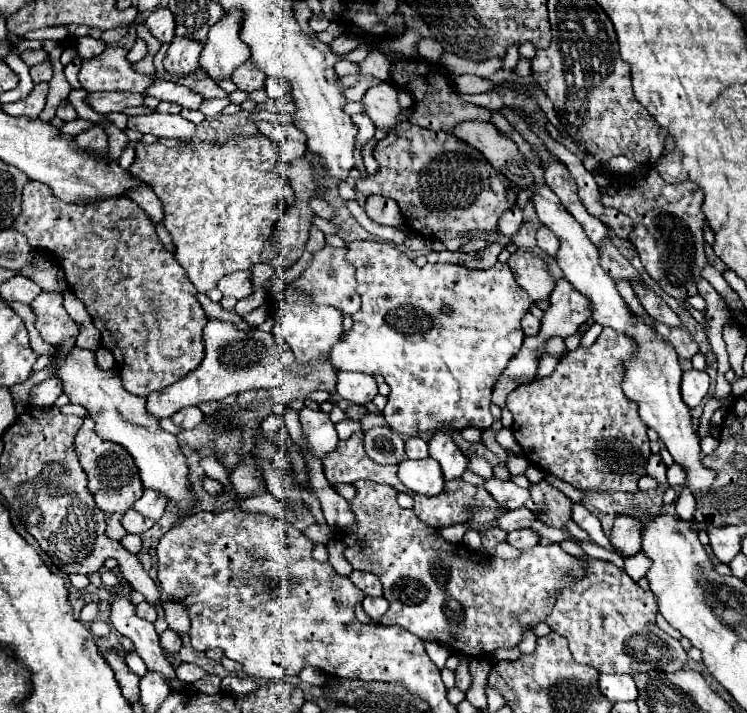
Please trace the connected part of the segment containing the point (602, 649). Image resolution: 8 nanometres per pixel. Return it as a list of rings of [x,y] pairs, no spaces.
[[[584,560],[586,574],[590,574],[582,584],[580,580],[572,580],[564,576],[562,586],[554,596],[554,606],[546,618],[546,624],[562,634],[568,640],[570,652],[576,662],[594,666],[602,674],[638,674],[638,672],[676,672],[682,670],[688,662],[686,650],[678,640],[670,638],[666,632],[656,628],[656,600],[652,600],[650,590],[642,590],[622,568],[604,560]]]

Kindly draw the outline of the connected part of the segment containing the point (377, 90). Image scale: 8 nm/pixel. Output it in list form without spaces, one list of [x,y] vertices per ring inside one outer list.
[[[382,82],[378,86],[372,86],[366,90],[362,96],[364,112],[372,118],[372,122],[384,130],[390,132],[398,124],[398,114],[400,114],[400,104],[396,100],[396,88],[388,82]]]

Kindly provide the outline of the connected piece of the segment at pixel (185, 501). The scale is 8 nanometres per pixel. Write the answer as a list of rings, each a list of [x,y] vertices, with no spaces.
[[[72,348],[66,356],[52,358],[50,368],[56,372],[56,378],[62,380],[64,394],[70,398],[70,402],[82,404],[88,410],[88,416],[96,422],[96,434],[102,440],[124,446],[130,452],[146,488],[160,490],[170,500],[174,500],[180,510],[186,510],[194,504],[194,492],[186,480],[186,456],[182,454],[176,436],[160,430],[160,420],[146,410],[146,398],[130,394],[122,386],[116,370],[102,370],[96,364],[96,354],[92,350]]]

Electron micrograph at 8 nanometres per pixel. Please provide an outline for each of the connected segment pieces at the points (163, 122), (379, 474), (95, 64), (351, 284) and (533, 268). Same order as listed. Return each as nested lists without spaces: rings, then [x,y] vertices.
[[[160,112],[132,116],[128,118],[128,128],[138,130],[142,134],[154,134],[158,138],[178,138],[178,140],[190,140],[196,132],[196,126],[184,120],[180,114],[160,114]]]
[[[362,432],[352,434],[348,440],[338,442],[332,454],[324,456],[324,472],[330,484],[338,482],[356,482],[356,480],[372,480],[380,484],[388,484],[396,490],[410,492],[396,476],[396,466],[380,466],[366,452],[362,444]]]
[[[108,46],[100,56],[84,60],[78,74],[80,86],[86,92],[114,90],[114,92],[138,92],[142,94],[150,84],[152,76],[144,76],[132,70],[126,60],[128,50],[118,46]]]
[[[324,246],[318,250],[306,268],[306,272],[294,282],[298,288],[308,292],[316,304],[328,304],[334,308],[340,308],[344,314],[356,314],[360,310],[360,296],[356,292],[356,280],[352,274],[352,266],[344,262],[346,248],[332,248]]]
[[[516,250],[510,256],[508,266],[510,266],[516,282],[528,292],[528,296],[534,302],[550,298],[556,282],[550,274],[550,268],[548,268],[546,260],[540,254],[526,252],[526,250]]]

